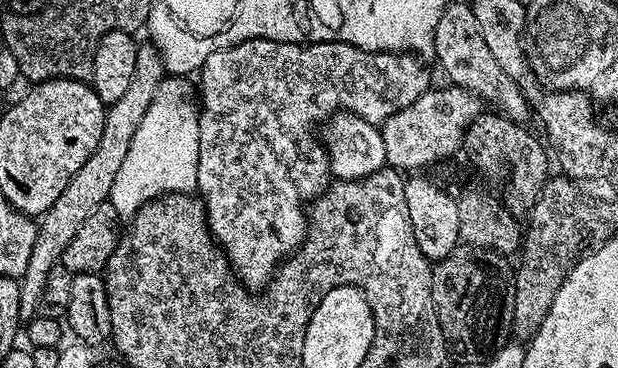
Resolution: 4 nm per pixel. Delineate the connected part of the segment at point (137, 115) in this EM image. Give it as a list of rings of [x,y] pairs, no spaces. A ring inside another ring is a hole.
[[[152,44],[138,45],[135,56],[135,73],[131,75],[131,85],[119,96],[119,100],[108,103],[103,120],[103,136],[99,136],[99,144],[91,156],[87,156],[87,164],[71,176],[71,184],[63,188],[59,200],[47,208],[47,212],[40,215],[37,222],[37,235],[35,236],[35,248],[31,248],[31,260],[27,260],[27,272],[23,272],[19,279],[21,291],[19,292],[19,304],[21,305],[21,317],[28,320],[37,314],[37,305],[41,303],[43,288],[47,284],[47,276],[51,274],[51,268],[57,266],[61,260],[61,254],[71,244],[75,232],[79,232],[79,224],[99,208],[109,197],[111,184],[115,184],[115,176],[119,173],[119,167],[123,165],[123,159],[127,157],[127,148],[131,148],[131,140],[147,116],[147,108],[151,108],[151,100],[155,100],[155,92],[159,84],[167,76],[165,61],[161,53]]]

